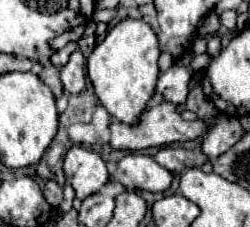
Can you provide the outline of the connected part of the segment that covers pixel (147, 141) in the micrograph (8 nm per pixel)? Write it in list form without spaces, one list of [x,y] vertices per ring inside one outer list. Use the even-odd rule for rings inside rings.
[[[162,102],[158,106],[146,108],[136,124],[124,124],[118,120],[110,122],[110,146],[114,150],[144,150],[144,148],[152,148],[152,146],[166,146],[172,142],[184,142],[184,140],[194,140],[198,138],[204,130],[206,130],[208,122],[204,120],[184,120],[178,112],[176,112],[176,104],[170,102]]]

